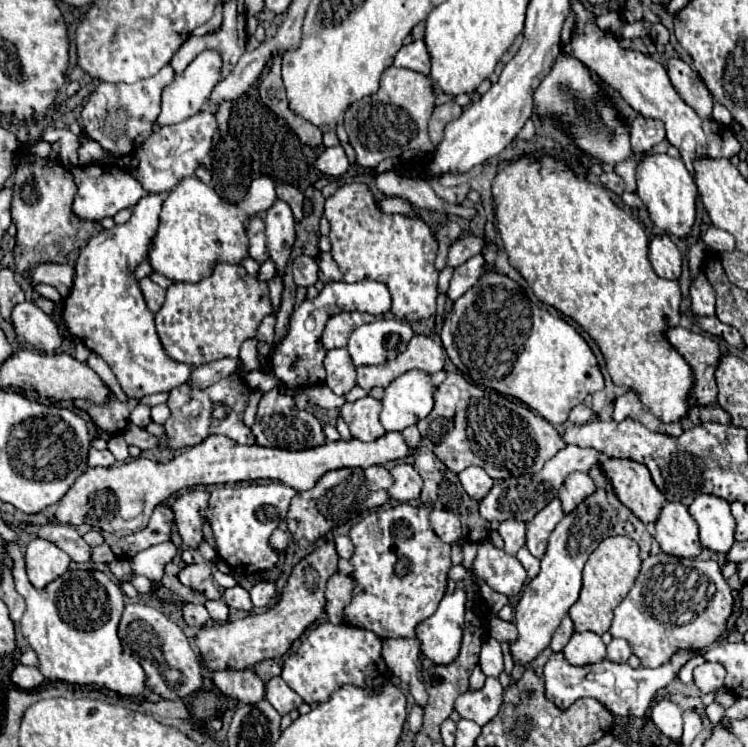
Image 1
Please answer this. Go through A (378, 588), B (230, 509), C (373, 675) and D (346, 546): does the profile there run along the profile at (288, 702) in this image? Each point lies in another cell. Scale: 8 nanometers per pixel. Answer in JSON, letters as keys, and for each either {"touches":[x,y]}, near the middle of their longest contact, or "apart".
{"A":"apart","B":"apart","C":{"touches":[292,689]},"D":"apart"}

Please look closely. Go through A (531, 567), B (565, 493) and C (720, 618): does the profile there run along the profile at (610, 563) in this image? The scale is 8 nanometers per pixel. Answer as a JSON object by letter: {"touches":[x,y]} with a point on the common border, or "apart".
{"A":"apart","B":"apart","C":{"touches":[625,596]}}

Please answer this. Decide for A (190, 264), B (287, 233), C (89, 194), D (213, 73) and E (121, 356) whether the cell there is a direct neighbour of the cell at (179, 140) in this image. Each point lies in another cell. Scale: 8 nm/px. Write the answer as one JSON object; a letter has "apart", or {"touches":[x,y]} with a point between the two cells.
{"A":{"touches":[179,182]},"B":"apart","C":{"touches":[138,181]},"D":{"touches":[179,122]},"E":{"touches":[156,192]}}

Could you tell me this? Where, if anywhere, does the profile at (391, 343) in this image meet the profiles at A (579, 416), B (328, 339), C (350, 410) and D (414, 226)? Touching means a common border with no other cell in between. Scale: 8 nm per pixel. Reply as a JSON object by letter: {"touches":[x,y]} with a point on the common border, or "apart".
{"A":"apart","B":{"touches":[358,327]},"C":"apart","D":{"touches":[399,319]}}

